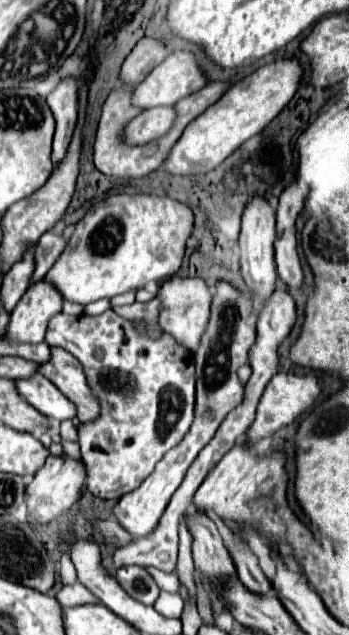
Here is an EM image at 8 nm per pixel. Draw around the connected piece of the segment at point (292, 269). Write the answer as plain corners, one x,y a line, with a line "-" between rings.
286,230
282,238
278,238
278,242
274,244
274,250
276,250
276,268
280,280
288,288
300,290
304,286
304,268
300,264
300,256
296,250
294,230

